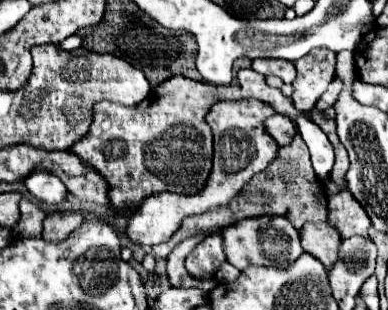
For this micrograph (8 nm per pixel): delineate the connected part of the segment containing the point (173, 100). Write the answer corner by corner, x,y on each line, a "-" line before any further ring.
241,69
237,73
237,81
235,85
211,85
211,83
203,83
203,81
193,81
181,75
175,75
167,81
163,81
161,85
157,85
155,89
151,89
149,97
145,101
141,101
139,105
131,105
125,107
121,103
111,103
111,101
99,101
93,107
93,125
89,127
87,135
81,137
71,151
91,169
97,169
97,173
101,173
109,185
109,199
113,203
113,207
119,213
125,213
129,209
139,207
149,195
161,193
161,191
171,191
171,193
181,193
181,195
193,195
205,189
207,179
211,175
211,161
213,161
213,137
211,137
211,129
205,123
205,113
211,109
213,103
221,101
221,99
245,99
245,97
253,97
253,99
261,99
269,105
273,105
273,109
281,115
287,113
301,113
293,107
291,99
285,97
279,89
269,87
265,83
265,77
261,77
259,73
253,73
253,69

